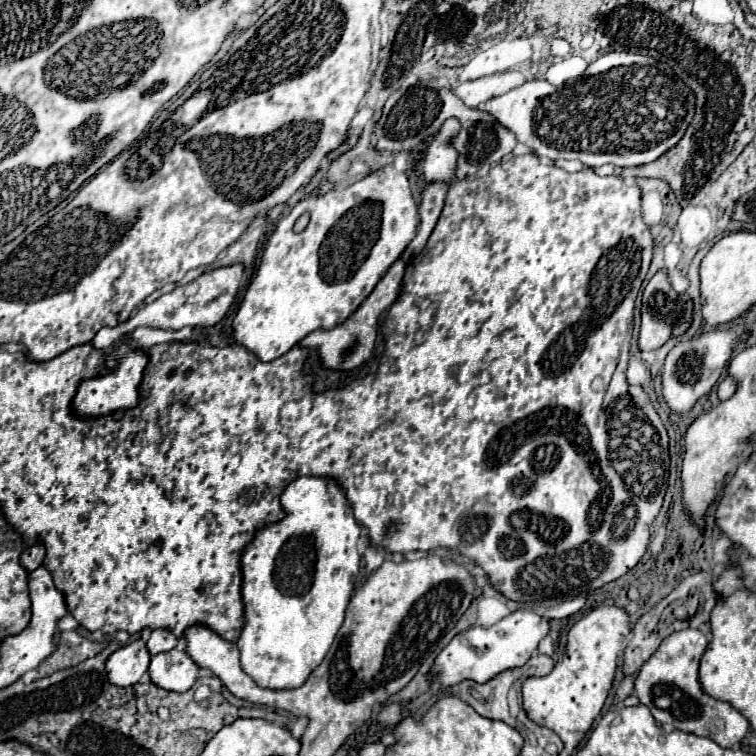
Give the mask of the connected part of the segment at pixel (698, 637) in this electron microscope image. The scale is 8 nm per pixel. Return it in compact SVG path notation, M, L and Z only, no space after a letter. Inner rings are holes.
M683 629L671 633L657 653L641 667L635 693L639 701L651 711L657 723L669 723L679 731L687 733L701 733L713 737L719 745L735 747L745 737L749 729L749 721L727 701L719 701L703 691L699 681L699 661L709 645L709 637L703 635L699 629Z

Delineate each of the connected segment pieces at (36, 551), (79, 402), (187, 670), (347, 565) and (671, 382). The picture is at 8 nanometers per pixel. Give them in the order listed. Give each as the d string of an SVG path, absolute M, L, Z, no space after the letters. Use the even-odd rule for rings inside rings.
M35 545L35 547L29 547L27 551L23 551L21 555L21 565L27 569L27 571L33 571L41 565L45 557L45 547L43 545Z
M119 347L115 353L107 355L107 367L117 369L117 371L81 383L77 389L77 395L73 399L73 411L81 417L95 419L99 415L109 415L117 409L131 409L133 405L137 405L137 387L139 387L141 373L143 373L145 365L147 365L145 349Z
M181 645L167 653L157 653L149 663L151 683L167 691L187 691L189 687L193 687L197 673L199 667Z
M297 477L283 491L281 505L287 517L259 529L241 557L245 625L237 647L241 651L243 671L265 689L301 687L311 671L321 665L341 627L345 605L353 593L361 561L357 553L361 527L353 519L353 511L343 489L339 489L333 479Z
M717 329L711 333L703 333L691 341L677 343L663 365L663 399L671 411L687 413L697 399L707 395L719 377L725 373L725 367L731 359L733 347L739 339L745 339L745 333L737 333L733 329Z

